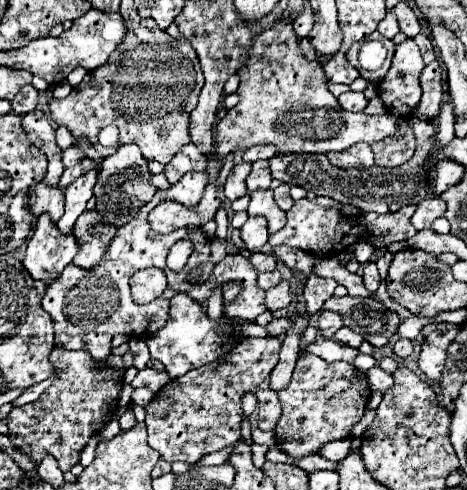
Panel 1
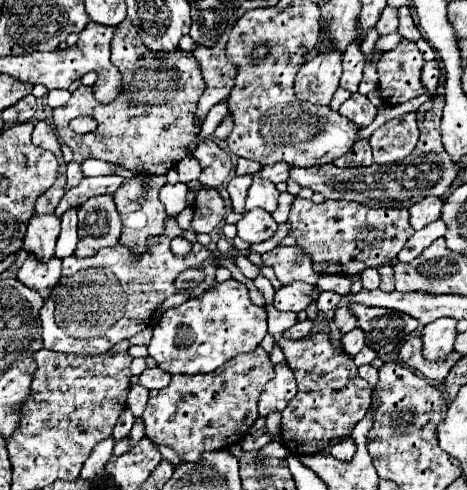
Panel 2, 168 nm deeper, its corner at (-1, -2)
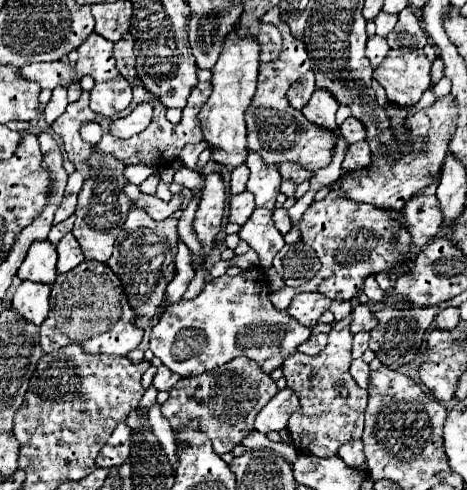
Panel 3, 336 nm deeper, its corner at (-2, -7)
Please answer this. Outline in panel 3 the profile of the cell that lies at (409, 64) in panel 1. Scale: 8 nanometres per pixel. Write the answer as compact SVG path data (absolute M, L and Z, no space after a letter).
M400 47L392 49L384 63L374 69L374 79L386 89L392 105L410 107L432 85L430 67L432 63L422 49Z

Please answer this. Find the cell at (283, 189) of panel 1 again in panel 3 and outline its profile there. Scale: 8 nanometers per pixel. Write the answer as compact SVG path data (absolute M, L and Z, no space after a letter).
M276 207L274 213L272 213L272 219L274 219L274 225L276 229L284 235L290 231L290 219L288 219L288 211L284 207Z

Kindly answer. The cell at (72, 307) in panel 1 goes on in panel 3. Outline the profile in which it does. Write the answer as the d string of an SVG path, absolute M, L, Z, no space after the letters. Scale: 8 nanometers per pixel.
M82 261L78 267L70 269L68 273L58 273L52 285L52 293L50 293L50 313L40 325L40 345L44 353L58 351L64 345L80 345L90 355L96 355L96 353L126 355L128 351L140 345L142 333L144 331L136 325L134 309L128 303L128 297L124 295L124 287L120 279L114 275L114 271L108 267L108 263Z

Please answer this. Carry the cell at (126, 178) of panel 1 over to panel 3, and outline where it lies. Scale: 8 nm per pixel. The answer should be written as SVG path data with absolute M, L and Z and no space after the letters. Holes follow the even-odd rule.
M130 207L128 217L124 221L124 229L128 233L118 235L114 243L114 253L108 259L108 265L122 281L130 303L134 303L134 311L138 311L138 327L142 327L145 331L142 342L138 346L142 351L149 349L150 331L156 325L152 321L158 321L160 315L164 313L160 309L160 305L164 303L164 291L166 285L176 275L176 265L174 265L176 241L178 241L176 223L178 223L176 219L164 219L158 223L146 213L146 209ZM136 231L148 231L148 233L136 233Z

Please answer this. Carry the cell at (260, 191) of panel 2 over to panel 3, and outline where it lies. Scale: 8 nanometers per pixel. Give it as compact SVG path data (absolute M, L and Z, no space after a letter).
M248 155L246 165L250 167L250 179L248 179L248 191L256 199L256 207L274 209L276 195L280 193L280 175L278 167L266 167L258 155Z

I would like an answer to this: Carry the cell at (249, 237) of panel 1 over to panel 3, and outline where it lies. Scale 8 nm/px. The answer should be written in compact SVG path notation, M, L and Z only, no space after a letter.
M256 209L250 215L250 219L240 227L238 237L246 241L260 255L262 269L270 269L272 259L286 245L282 233L274 227L272 211L266 211L266 209Z

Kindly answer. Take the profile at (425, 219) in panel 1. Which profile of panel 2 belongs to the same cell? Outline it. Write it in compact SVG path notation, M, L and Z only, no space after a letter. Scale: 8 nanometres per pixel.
M429 196L417 204L413 204L409 208L409 222L415 230L421 230L423 226L427 226L429 222L441 218L441 209L443 207L444 200L440 197Z

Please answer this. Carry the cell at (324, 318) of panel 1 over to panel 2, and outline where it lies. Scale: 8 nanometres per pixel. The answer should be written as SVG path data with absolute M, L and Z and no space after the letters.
M347 306L337 308L337 310L335 310L335 316L333 316L331 322L333 322L335 328L341 330L341 334L347 334L349 330L357 328L357 318L355 318L355 314L351 312L351 308L347 308Z

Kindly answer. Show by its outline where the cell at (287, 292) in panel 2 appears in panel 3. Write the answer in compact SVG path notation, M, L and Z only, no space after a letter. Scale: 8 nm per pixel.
M298 293L290 307L288 307L288 313L290 317L294 317L296 321L300 321L302 325L316 325L318 317L330 307L330 299L322 293Z

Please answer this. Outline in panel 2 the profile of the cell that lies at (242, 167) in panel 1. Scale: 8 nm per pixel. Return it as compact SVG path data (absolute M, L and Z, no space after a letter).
M233 176L233 180L229 182L227 190L233 202L233 212L245 212L245 198L247 198L247 190L251 186L251 176Z

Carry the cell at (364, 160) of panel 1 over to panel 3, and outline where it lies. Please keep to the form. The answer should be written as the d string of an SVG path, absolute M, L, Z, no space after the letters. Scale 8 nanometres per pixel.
M358 141L358 143L348 147L346 159L342 161L342 169L344 171L356 171L356 169L366 167L368 163L370 163L370 147L366 141Z

